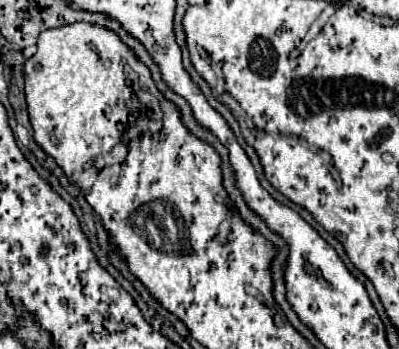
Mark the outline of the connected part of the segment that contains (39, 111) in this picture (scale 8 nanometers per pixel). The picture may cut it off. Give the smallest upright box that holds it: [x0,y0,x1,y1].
[24,22,146,174]

